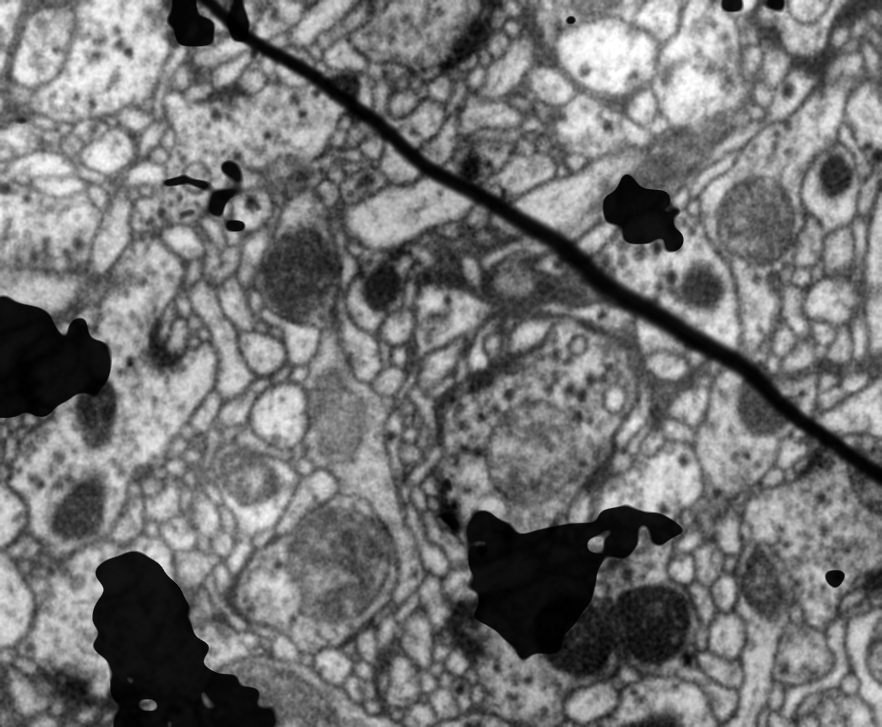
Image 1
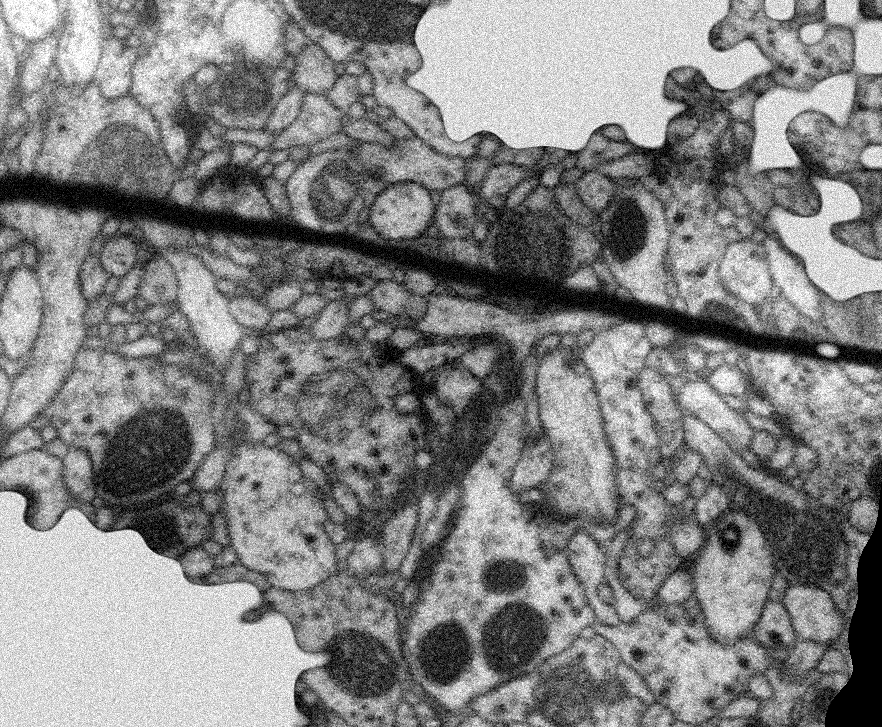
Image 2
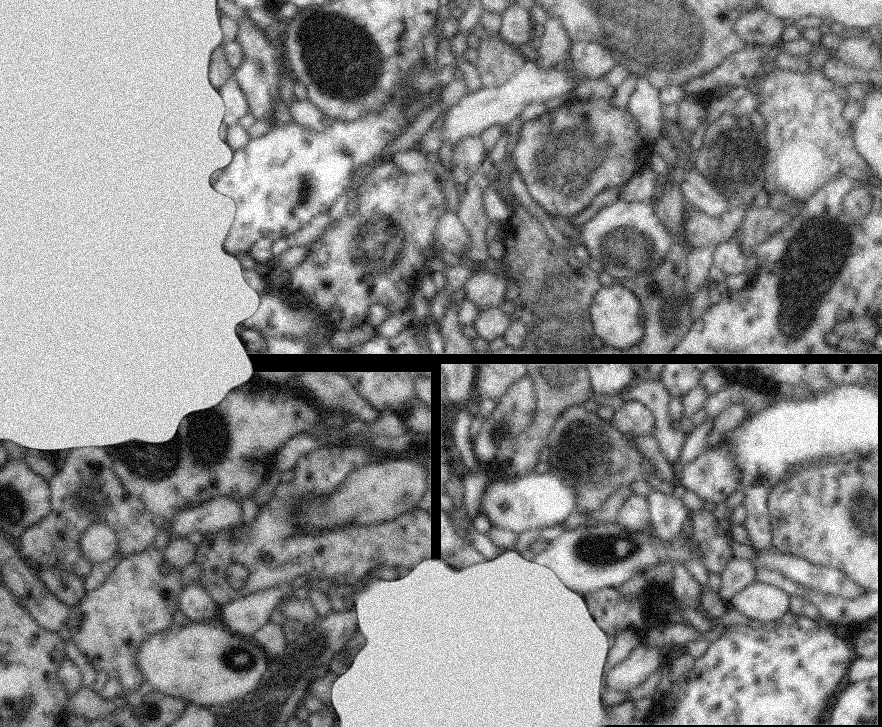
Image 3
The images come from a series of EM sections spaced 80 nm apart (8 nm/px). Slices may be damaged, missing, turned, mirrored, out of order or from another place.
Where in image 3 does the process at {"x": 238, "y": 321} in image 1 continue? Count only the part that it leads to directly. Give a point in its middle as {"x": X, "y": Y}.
{"x": 632, "y": 417}

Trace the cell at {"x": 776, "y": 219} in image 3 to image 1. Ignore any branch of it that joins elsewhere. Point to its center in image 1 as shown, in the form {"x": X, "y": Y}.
{"x": 165, "y": 506}

